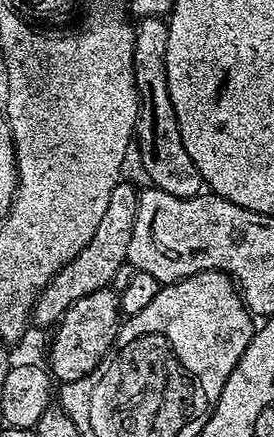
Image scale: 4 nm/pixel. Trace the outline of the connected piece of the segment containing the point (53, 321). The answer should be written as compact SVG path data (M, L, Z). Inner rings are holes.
M122 179L111 191L111 200L107 202L107 212L99 222L95 235L91 235L91 243L71 259L50 281L48 289L41 292L36 305L33 306L31 321L36 325L56 326L64 317L66 311L76 301L91 295L100 289L108 289L114 283L117 272L126 268L131 247L131 235L135 235L135 217L139 211L139 189L133 186L129 179Z

